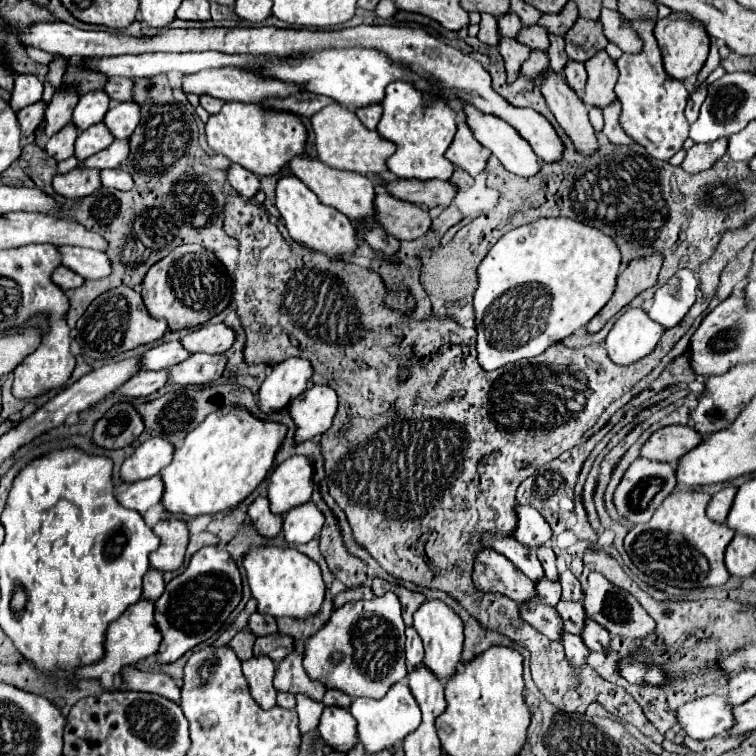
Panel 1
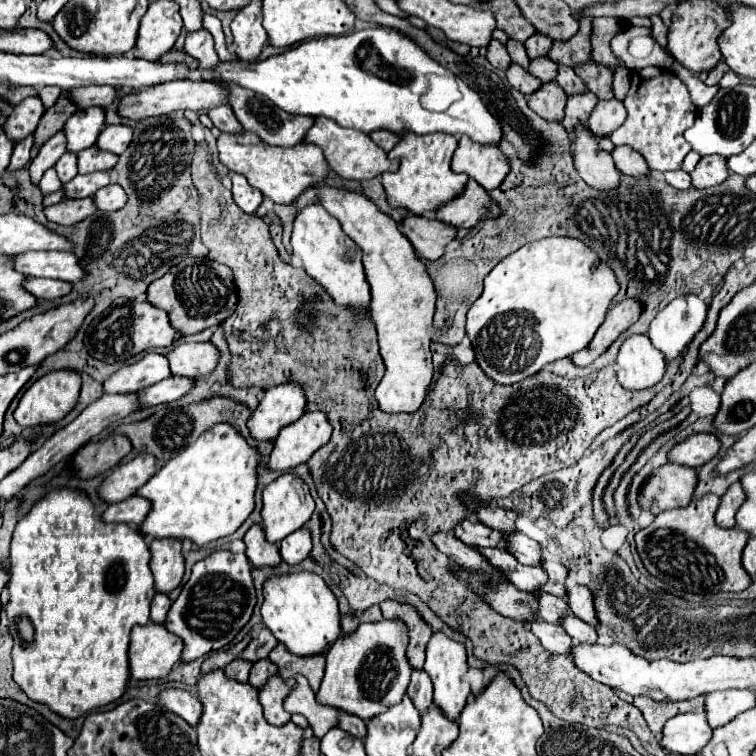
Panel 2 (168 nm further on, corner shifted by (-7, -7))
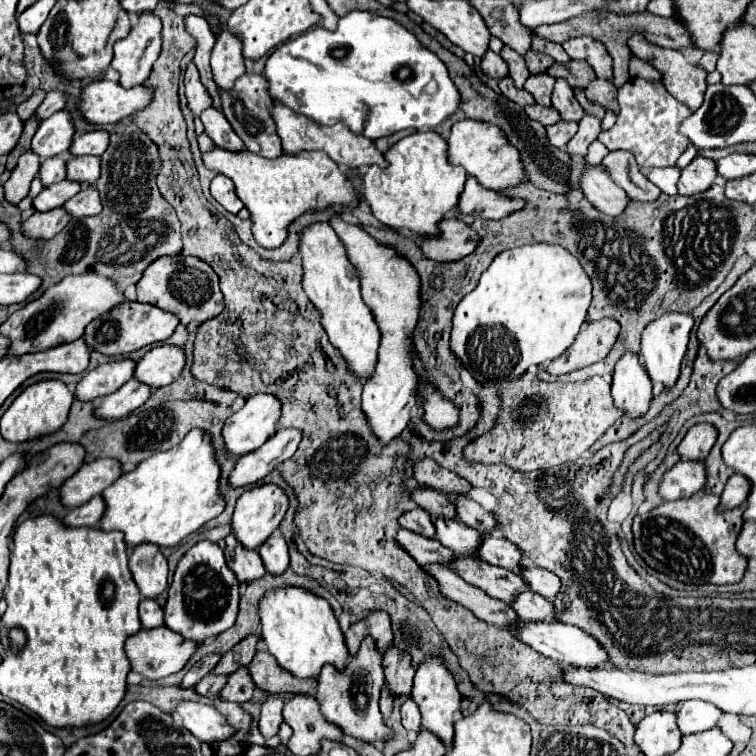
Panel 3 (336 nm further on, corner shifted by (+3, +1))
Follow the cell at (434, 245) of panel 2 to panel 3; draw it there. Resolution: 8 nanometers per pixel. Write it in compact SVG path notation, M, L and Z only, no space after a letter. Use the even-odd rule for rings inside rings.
M443 219L439 223L439 239L421 239L421 251L435 261L457 261L473 253L477 247L477 233L459 219Z

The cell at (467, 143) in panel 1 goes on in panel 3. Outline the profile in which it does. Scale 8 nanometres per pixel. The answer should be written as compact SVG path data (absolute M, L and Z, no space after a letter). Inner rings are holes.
M475 119L457 121L451 127L451 135L447 139L447 145L449 145L449 149L447 149L449 163L465 167L465 171L469 175L473 175L487 189L499 191L499 189L517 185L525 179L523 165L521 165L521 159L519 159L519 151L513 145L509 145L505 135L501 133L501 129L495 127L495 125L475 121Z

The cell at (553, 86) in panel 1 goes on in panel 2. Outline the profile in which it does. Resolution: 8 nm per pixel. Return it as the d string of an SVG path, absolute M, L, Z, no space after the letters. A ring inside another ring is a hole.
M577 127L571 141L571 155L575 169L581 179L597 191L613 191L619 187L619 171L613 165L613 157L607 151L601 151L597 139L585 127Z

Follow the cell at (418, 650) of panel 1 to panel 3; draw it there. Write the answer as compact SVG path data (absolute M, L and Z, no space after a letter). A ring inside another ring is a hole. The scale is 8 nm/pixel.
M399 695L397 697L399 705L401 705L401 719L403 719L403 727L411 733L417 733L421 727L421 713L417 711L417 703L413 703L411 695Z

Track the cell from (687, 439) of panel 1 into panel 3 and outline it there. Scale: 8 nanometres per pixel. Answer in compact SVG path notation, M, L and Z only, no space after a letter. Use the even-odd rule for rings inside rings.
M697 423L683 437L683 441L677 447L677 453L681 455L681 459L691 459L691 457L705 459L715 441L717 441L717 429L709 423Z

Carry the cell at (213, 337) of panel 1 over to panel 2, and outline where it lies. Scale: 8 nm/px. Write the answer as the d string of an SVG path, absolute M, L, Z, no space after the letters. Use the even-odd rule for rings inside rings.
M209 341L177 345L165 357L169 361L171 375L189 377L189 379L209 375L219 361L219 353Z

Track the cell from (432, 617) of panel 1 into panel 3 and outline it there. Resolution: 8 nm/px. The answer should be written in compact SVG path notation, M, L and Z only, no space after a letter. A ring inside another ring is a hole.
M431 655L429 659L425 659L425 663L421 663L421 667L417 667L415 685L413 685L411 697L419 705L421 725L425 729L433 731L447 747L451 747L451 743L453 743L453 723L455 723L453 715L459 709L461 693L457 691L457 681L455 681L453 673L445 667L443 659L437 659L435 655Z

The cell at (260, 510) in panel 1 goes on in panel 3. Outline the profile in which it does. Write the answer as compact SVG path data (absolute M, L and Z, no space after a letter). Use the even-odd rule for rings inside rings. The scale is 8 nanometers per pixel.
M233 533L225 537L225 543L227 543L225 547L227 565L235 571L239 581L255 581L265 575L265 565L261 563L257 551L249 551L247 547L241 547L241 543L237 543L237 537Z

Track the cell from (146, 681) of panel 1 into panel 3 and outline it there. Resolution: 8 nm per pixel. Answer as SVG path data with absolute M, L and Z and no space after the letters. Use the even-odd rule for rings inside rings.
M179 701L173 715L181 723L181 727L191 731L201 743L227 739L235 733L235 729L225 721L225 717L207 703Z

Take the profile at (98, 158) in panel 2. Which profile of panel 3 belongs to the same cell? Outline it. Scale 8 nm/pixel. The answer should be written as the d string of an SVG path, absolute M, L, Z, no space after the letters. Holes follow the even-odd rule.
M67 155L67 179L93 185L99 179L101 157L95 155Z

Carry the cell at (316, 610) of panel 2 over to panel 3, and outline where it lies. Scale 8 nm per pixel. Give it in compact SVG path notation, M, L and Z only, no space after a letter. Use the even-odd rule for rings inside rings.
M277 587L277 591L269 591L265 599L261 599L259 607L261 619L261 635L267 643L269 653L277 659L281 667L291 671L297 677L317 677L325 663L333 663L335 667L345 667L349 653L339 629L339 623L333 615L331 605L311 593L305 587Z

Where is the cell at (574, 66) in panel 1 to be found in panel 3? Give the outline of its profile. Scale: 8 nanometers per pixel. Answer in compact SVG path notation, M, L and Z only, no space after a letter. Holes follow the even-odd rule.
M559 119L555 125L551 125L547 129L551 145L555 145L559 149L565 149L569 139L577 133L577 127L579 127L579 123L565 123L565 119Z

